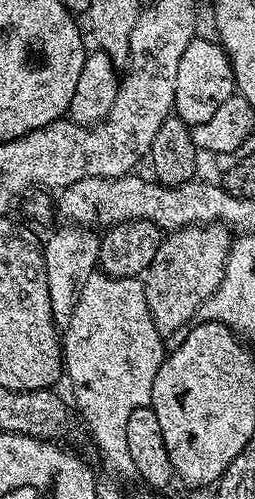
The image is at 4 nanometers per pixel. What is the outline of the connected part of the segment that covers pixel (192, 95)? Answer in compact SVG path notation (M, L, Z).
M203 35L193 37L190 47L182 51L182 59L178 62L178 80L174 86L174 113L189 127L205 124L213 118L214 111L237 92L230 59L220 46L219 40L211 40L207 41Z

